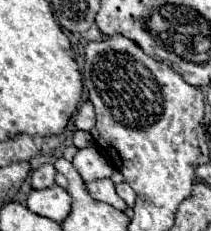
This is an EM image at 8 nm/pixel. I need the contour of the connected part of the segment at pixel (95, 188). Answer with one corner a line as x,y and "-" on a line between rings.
103,179
103,181
93,181
93,183
85,183
85,189
89,191
89,195
97,201
105,201
117,209
125,209
125,201
115,193
115,185
111,183
111,179

